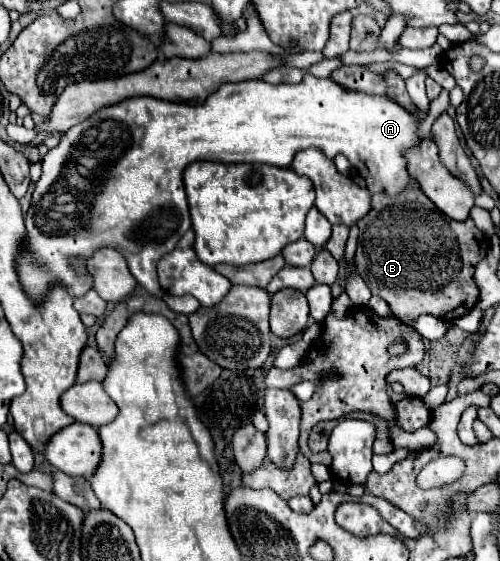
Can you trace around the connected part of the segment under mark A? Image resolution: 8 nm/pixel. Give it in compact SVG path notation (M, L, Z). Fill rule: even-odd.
M306 75L298 85L270 85L258 79L226 83L198 105L168 103L154 97L126 99L96 111L90 119L68 129L60 145L50 149L44 157L42 177L36 183L26 213L26 237L16 259L22 289L34 305L42 305L54 285L64 285L74 297L84 297L84 293L92 289L92 277L84 273L84 261L88 261L96 249L112 247L126 257L128 269L138 283L150 295L162 297L156 261L160 261L164 253L172 253L176 241L190 229L182 171L196 159L220 163L252 161L288 167L298 151L318 147L330 159L336 153L344 153L366 179L372 193L386 191L388 195L396 195L412 183L402 153L414 145L418 145L416 119L392 99L384 95L352 93L336 85L332 79L316 79L312 75Z

